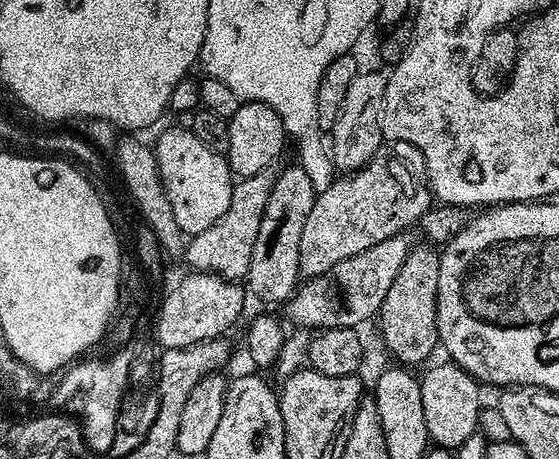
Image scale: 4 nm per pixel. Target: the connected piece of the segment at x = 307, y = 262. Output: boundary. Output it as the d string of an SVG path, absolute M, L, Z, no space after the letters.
M409 142L382 144L363 169L339 178L329 184L334 186L318 193L307 215L307 224L303 224L303 236L299 236L302 279L318 278L335 268L337 262L367 252L367 248L375 248L375 244L383 244L383 240L408 231L408 226L412 222L420 223L435 202L423 156Z

